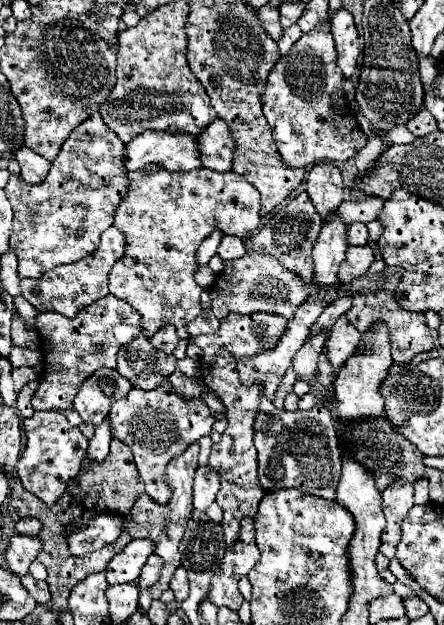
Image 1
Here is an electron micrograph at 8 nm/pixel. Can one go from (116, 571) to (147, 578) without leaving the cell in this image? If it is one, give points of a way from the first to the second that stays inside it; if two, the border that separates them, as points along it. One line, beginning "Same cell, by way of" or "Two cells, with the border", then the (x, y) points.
Two cells, with the border (136, 583), (138, 577), (140, 576), (142, 567), (144, 567), (144, 563), (147, 561), (147, 558), (154, 552)

